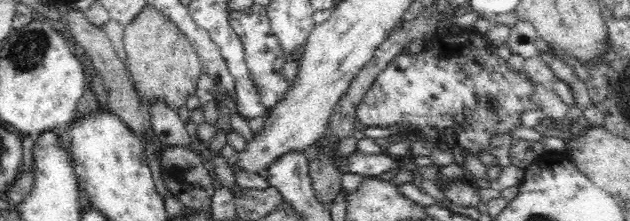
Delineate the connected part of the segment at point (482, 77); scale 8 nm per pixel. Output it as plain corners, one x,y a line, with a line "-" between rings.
449,29
442,31
440,35
434,35
427,44
406,47
377,75
357,107
357,120
366,127
389,127
394,123
404,129
409,127
410,131
403,133
416,136
416,140
410,142
410,157
429,156
435,147
445,145
451,150
454,162
467,173
464,156
466,152
471,152
476,157
482,151
489,152
489,140
493,135
508,133
522,126
519,119
521,114
537,109
537,105
531,100
535,83
526,76
525,70
515,72
509,69
505,62
507,59
495,55
494,48
483,36
476,37
464,30
457,34

